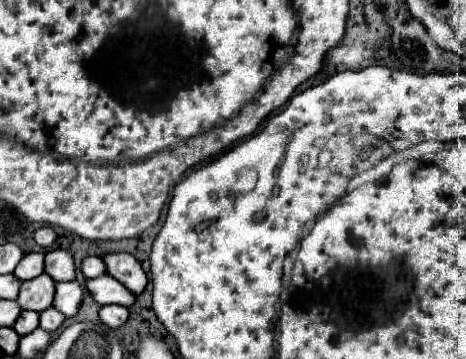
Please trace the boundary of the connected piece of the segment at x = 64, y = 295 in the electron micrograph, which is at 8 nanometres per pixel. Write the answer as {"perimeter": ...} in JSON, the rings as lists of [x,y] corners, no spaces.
{"perimeter":[[[76,280],[70,282],[58,282],[56,284],[56,294],[54,294],[54,308],[60,310],[64,316],[74,316],[80,308],[82,302],[82,288]]]}

